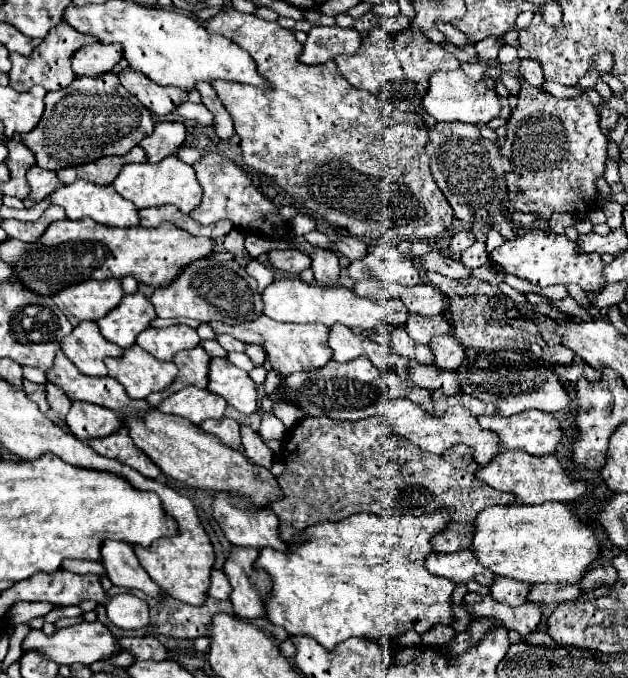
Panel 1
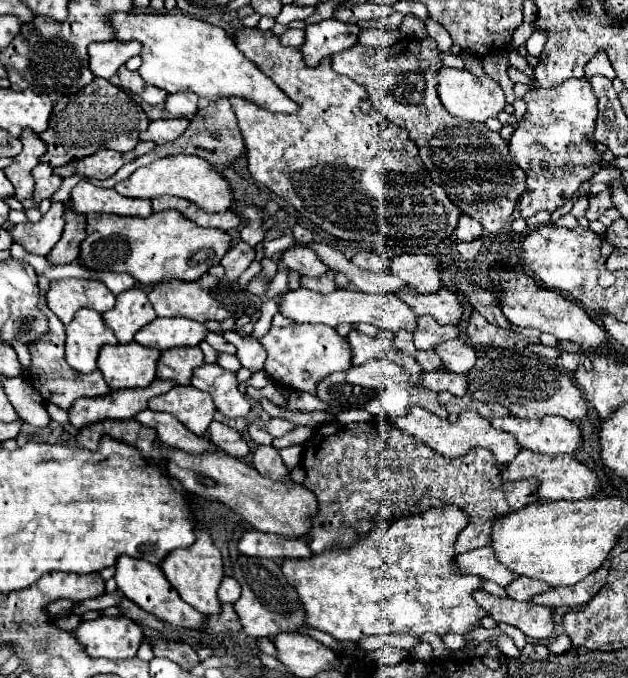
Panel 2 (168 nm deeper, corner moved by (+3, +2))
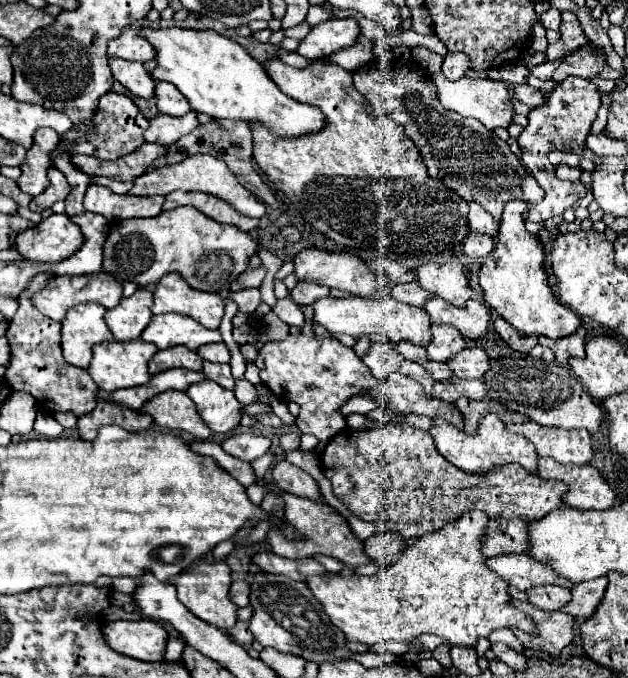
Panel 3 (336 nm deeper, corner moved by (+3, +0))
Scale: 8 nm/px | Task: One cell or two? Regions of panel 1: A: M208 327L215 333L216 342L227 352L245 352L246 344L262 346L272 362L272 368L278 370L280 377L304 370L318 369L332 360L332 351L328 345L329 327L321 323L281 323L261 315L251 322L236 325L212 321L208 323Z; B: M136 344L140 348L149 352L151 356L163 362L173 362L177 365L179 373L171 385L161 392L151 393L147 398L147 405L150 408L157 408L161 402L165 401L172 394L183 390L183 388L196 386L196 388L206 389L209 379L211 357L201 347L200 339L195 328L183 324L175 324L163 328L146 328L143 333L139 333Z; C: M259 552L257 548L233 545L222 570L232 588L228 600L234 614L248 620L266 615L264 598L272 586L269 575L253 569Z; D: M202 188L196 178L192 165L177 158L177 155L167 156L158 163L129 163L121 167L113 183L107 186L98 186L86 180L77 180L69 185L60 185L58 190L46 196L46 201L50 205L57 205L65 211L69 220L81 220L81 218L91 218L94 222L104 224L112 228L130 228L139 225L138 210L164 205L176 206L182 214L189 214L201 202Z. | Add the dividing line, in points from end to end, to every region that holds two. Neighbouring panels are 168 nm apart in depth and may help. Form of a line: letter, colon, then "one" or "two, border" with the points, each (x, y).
A: two, border (216, 337), (221, 333), (227, 333), (245, 344)
B: two, border (199, 345), (179, 351), (172, 358), (172, 361)
C: one
D: two, border (110, 184), (124, 198), (138, 209)

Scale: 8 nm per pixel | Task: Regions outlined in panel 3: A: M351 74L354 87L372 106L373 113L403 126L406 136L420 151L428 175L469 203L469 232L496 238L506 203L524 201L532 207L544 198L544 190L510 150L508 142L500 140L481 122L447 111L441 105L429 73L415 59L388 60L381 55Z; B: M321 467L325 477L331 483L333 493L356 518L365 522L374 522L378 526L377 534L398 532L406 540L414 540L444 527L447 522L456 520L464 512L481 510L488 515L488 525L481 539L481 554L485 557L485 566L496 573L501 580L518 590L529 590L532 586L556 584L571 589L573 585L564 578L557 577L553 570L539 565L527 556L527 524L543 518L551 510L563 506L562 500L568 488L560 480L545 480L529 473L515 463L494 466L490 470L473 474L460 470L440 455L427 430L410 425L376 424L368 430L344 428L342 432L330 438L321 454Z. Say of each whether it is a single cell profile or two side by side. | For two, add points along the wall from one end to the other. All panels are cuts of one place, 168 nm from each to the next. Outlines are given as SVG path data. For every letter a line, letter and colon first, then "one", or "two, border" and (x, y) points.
A: two, border (469, 203), (476, 202), (479, 204), (498, 223)
B: two, border (524, 553), (499, 553), (485, 557)

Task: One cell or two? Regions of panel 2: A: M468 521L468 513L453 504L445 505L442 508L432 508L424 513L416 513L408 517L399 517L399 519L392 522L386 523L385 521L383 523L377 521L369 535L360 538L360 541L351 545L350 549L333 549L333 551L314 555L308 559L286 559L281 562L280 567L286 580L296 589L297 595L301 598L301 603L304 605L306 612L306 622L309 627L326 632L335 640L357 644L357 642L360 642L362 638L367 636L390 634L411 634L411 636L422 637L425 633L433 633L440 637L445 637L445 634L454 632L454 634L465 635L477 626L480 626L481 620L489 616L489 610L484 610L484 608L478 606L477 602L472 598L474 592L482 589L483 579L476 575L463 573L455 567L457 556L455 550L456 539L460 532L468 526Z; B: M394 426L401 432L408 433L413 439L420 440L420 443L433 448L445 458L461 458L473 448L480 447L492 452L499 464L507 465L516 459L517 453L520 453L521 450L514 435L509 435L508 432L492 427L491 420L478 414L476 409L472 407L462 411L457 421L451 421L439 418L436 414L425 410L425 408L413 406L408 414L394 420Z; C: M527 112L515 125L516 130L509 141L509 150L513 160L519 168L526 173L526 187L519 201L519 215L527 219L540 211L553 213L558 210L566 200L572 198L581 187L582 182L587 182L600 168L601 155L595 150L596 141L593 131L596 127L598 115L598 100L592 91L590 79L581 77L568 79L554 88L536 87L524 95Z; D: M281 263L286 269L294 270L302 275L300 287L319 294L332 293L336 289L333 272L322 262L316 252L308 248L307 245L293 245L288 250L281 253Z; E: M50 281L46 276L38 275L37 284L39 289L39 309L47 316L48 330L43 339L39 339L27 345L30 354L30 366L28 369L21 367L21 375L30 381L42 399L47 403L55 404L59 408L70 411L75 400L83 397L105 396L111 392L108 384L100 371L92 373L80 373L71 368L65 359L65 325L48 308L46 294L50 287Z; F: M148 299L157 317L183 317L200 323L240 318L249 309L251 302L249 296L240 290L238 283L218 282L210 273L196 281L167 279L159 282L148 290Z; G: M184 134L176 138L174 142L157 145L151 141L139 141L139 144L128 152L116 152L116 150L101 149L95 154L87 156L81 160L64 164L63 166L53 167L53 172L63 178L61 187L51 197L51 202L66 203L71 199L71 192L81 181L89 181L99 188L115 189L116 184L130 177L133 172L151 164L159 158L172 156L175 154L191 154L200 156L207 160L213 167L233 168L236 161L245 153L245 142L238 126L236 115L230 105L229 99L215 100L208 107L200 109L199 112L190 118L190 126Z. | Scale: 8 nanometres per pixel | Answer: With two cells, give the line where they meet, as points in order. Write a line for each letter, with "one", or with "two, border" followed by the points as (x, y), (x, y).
A: one
B: one
C: one
D: two, border (330, 270), (321, 276), (302, 277)
E: one
F: one
G: two, border (157, 145), (146, 153), (127, 161), (104, 179), (79, 173), (73, 173), (63, 178)

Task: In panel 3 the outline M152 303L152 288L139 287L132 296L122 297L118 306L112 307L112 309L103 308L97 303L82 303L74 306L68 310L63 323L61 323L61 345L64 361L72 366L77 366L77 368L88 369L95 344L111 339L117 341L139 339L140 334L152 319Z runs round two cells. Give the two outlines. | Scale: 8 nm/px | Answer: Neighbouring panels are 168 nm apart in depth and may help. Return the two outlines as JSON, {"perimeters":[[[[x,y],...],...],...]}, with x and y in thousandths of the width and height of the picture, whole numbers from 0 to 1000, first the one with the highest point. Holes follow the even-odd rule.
{"perimeters":[[[[221,423],[210,437],[194,438],[188,451],[169,456],[166,471],[180,500],[210,503],[221,500],[242,471],[242,425]]],[[[131,447],[108,457],[97,476],[97,509],[102,532],[140,544],[151,507],[180,500],[166,471],[170,454],[154,447]]]]}

